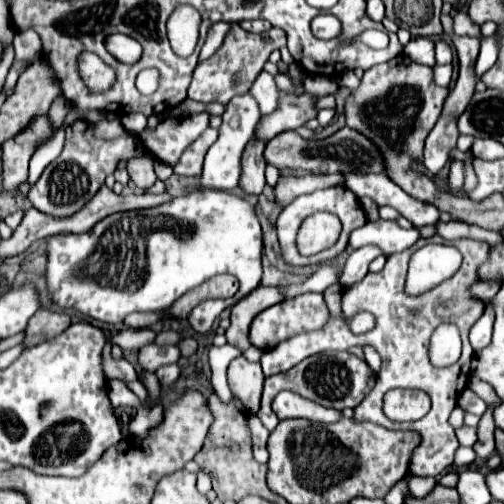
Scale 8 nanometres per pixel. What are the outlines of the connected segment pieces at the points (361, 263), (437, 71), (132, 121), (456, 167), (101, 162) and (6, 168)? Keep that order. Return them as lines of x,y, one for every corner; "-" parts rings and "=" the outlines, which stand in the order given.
362,246
348,256
346,266
344,266
344,274
340,278
342,286
350,286
358,280
362,280
369,271
369,265
376,258
380,256
380,248
378,246
=
436,64
434,66
434,82
438,86
444,86
446,88
450,84
450,80
452,80
452,64
446,64
446,66
=
126,114
122,116
122,126
130,132
130,134
140,134
146,128
146,116
144,114
=
452,162
448,174
450,194
460,191
464,184
465,168
464,162
=
74,122
68,126
62,154
52,164
48,164
40,180
28,192
28,198
36,210
56,218
78,212
98,192
108,174
112,174
120,164
128,162
130,156
136,158
144,154
144,146
136,136
122,134
120,138
102,140
94,134
94,126
94,122
=
48,114
34,118
26,130
2,144
4,190
16,190
28,178
28,160
46,142
54,138
54,124

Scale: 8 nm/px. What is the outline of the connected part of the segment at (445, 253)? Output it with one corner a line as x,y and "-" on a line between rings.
416,250
408,268
408,292
422,294
438,282
450,278
460,266
460,252
452,250

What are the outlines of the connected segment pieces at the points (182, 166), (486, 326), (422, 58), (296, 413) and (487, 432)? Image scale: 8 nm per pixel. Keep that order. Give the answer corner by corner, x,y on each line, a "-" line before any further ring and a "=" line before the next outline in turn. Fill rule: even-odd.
208,128
180,158
180,162
174,166
174,172
180,176
198,176
200,174
200,166
204,160
206,150
216,142
218,138
218,130
=
486,308
482,318
470,330
470,344
475,352
486,348
492,338
492,324
494,324
494,310
=
412,38
404,46
404,54
408,54
418,64
426,64
426,66
436,64
436,60
434,60
434,42
430,38
=
280,392
272,400
272,410
280,420
286,418
306,418
312,422
322,422
322,424
332,424
342,418
342,414
334,408
322,408
314,402
308,402
306,398
294,394
294,392
=
488,406
488,410
482,414
480,424
478,424
478,442
474,444
476,456
486,460
492,452
494,452
494,420
492,420
492,406

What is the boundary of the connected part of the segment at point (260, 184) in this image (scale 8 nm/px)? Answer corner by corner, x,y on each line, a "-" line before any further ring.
252,138
246,144
246,150
242,154
242,180
240,180
240,188
244,188
248,194
262,194
264,186
266,186
266,178
264,178
264,168
266,168
266,160
264,160
264,140

